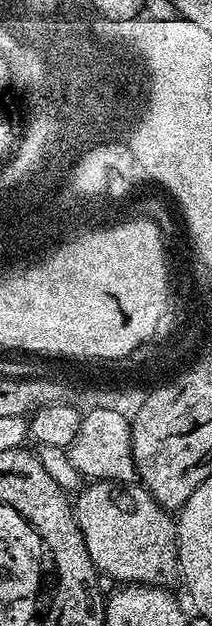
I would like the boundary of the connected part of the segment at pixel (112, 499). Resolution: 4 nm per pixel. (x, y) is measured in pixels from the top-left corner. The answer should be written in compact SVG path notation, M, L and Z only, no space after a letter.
M96 480L94 483L88 484L74 498L73 508L75 511L75 518L83 532L85 539L85 547L89 547L89 555L93 559L96 570L100 574L108 573L113 580L119 581L115 583L134 583L137 585L157 585L160 587L171 587L174 581L180 580L181 574L179 571L179 531L176 522L173 520L172 514L168 510L161 508L155 500L151 498L151 493L144 489L142 484L139 483L124 483L121 481L101 481Z

